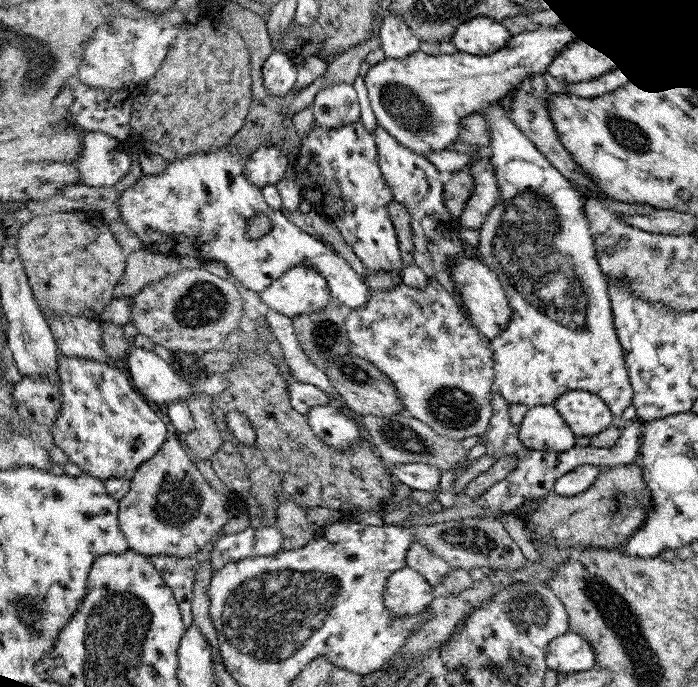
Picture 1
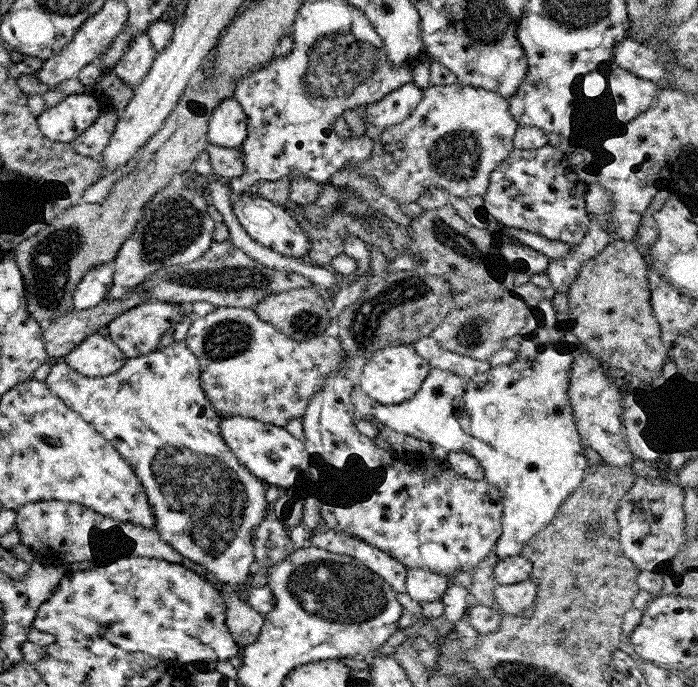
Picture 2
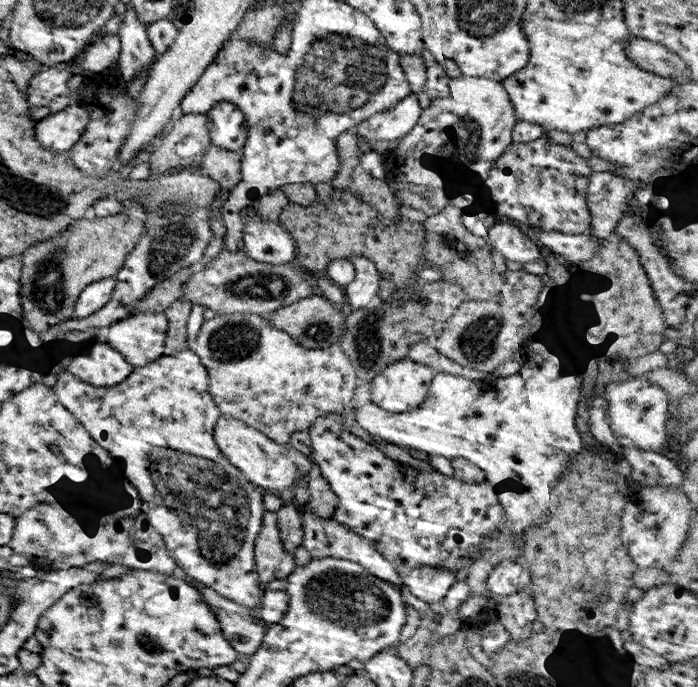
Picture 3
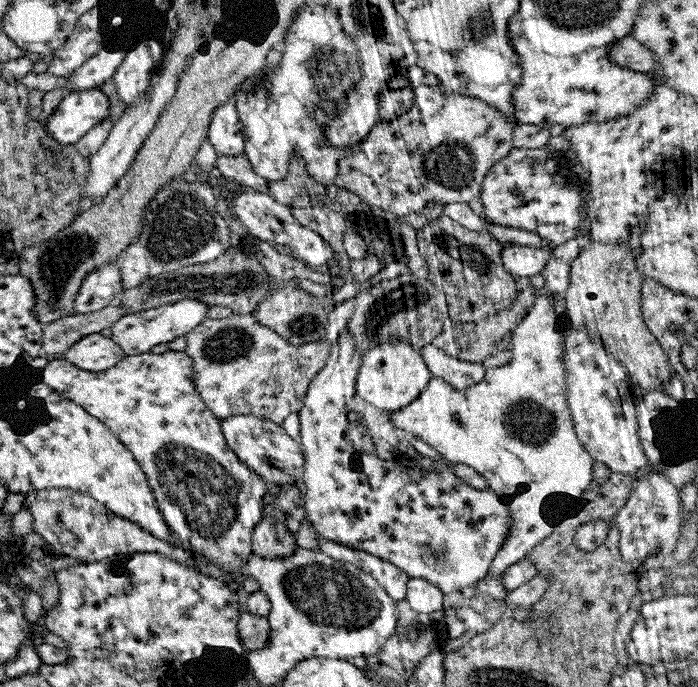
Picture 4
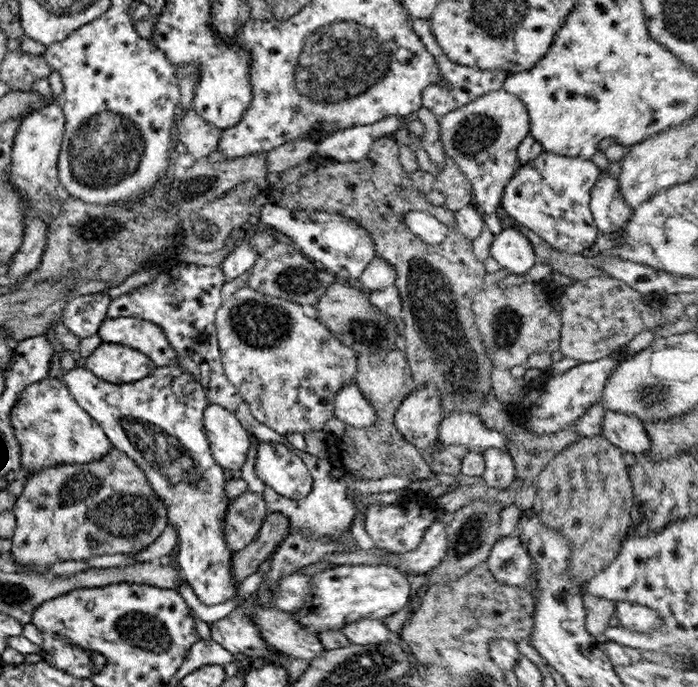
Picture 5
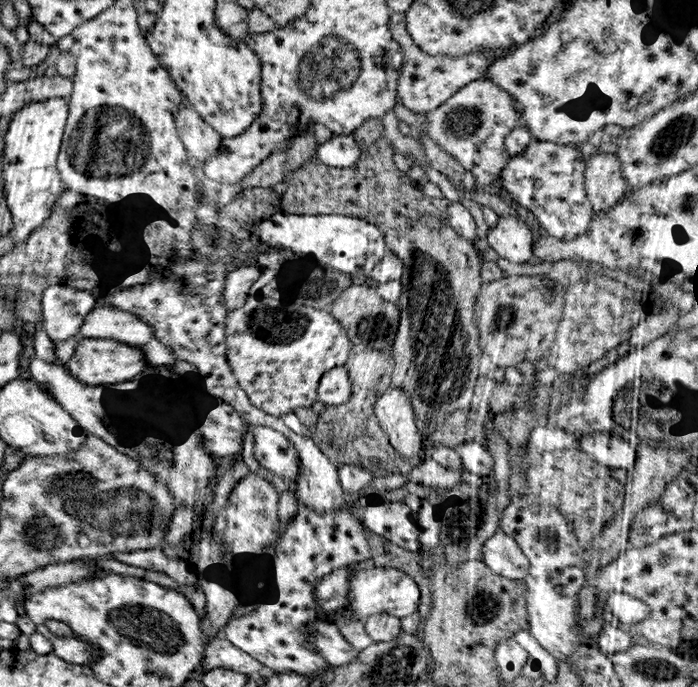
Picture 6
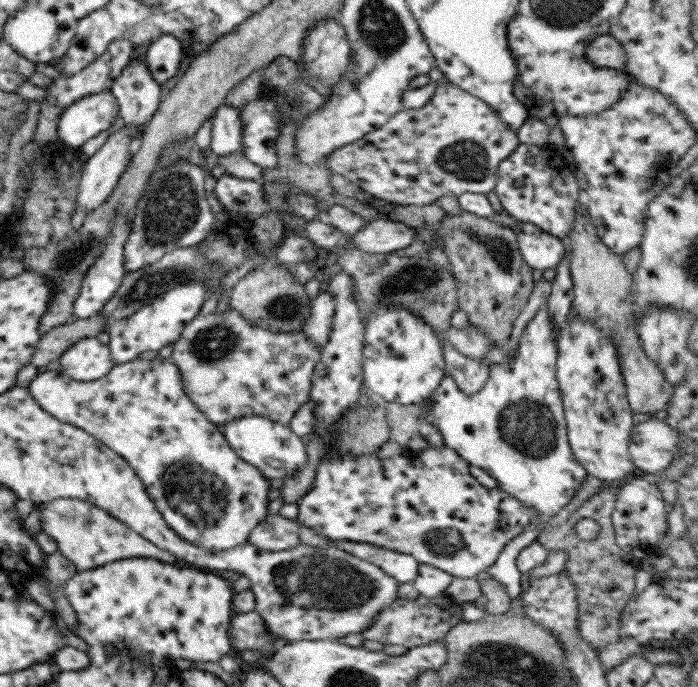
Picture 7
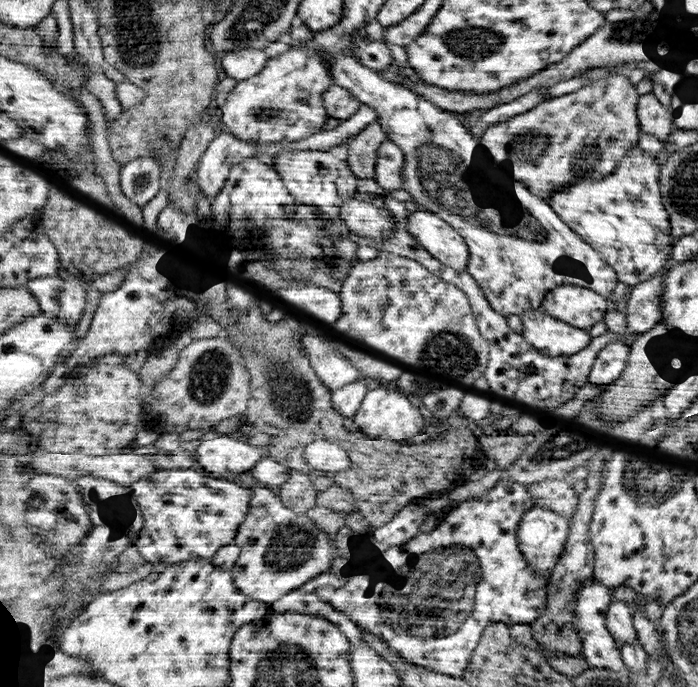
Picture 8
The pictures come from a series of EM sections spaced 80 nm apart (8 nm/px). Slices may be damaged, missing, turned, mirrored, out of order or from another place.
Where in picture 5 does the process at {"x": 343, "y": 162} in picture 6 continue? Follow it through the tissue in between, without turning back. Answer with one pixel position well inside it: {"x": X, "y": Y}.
{"x": 350, "y": 145}

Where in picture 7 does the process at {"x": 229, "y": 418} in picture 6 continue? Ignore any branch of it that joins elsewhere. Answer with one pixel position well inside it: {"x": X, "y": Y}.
{"x": 277, "y": 455}

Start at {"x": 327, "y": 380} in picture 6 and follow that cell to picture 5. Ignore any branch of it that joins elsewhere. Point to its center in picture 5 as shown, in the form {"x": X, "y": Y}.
{"x": 350, "y": 406}

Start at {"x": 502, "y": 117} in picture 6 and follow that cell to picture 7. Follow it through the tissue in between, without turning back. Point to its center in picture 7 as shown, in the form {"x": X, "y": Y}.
{"x": 448, "y": 149}

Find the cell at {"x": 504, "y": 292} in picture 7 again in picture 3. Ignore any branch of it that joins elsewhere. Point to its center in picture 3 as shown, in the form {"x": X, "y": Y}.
{"x": 464, "y": 260}

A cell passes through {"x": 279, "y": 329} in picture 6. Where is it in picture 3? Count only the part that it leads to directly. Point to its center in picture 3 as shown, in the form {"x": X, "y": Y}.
{"x": 256, "y": 375}

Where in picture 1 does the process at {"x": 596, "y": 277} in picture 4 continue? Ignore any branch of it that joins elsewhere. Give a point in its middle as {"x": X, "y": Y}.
{"x": 72, "y": 259}

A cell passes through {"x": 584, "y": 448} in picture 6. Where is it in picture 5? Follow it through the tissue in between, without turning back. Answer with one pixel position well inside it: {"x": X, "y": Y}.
{"x": 627, "y": 433}

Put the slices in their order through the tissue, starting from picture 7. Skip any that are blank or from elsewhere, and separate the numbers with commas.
7, 4, 2, 3, 1, 8, 5, 6

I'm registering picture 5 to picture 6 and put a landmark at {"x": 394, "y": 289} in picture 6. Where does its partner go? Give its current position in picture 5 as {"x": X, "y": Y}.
{"x": 392, "y": 294}

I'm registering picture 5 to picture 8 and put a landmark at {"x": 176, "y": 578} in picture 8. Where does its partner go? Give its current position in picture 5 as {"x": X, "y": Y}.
{"x": 579, "y": 139}

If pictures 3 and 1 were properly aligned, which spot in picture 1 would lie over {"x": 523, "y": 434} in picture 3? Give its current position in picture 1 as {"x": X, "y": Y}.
{"x": 206, "y": 203}

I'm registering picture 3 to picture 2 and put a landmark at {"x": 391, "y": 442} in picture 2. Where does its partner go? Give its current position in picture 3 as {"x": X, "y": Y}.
{"x": 393, "y": 451}

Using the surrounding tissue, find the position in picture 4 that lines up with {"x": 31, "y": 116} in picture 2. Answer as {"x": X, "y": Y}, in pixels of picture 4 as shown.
{"x": 35, "y": 113}

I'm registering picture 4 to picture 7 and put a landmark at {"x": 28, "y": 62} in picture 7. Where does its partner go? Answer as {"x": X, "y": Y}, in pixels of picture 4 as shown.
{"x": 26, "y": 54}

